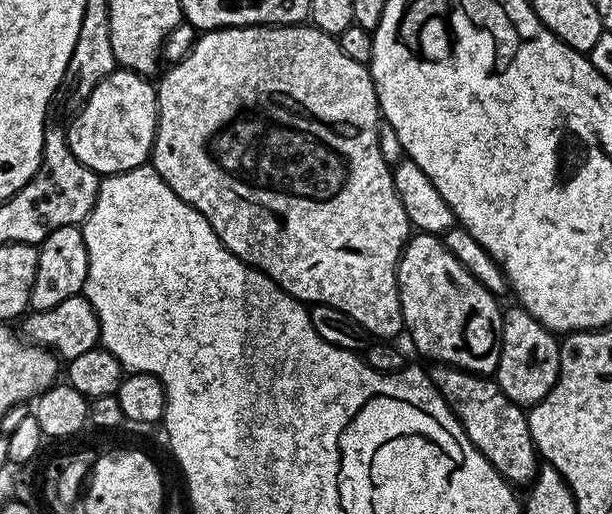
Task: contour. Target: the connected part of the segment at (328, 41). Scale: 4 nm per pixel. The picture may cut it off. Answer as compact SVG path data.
M310 23L302 24L250 24L244 28L214 28L211 32L203 32L198 37L193 46L193 50L189 50L189 54L176 64L170 65L157 80L157 91L159 93L159 121L157 122L157 134L153 142L153 150L149 161L150 167L155 169L156 174L167 183L172 190L178 194L181 199L189 206L196 208L205 219L209 222L209 226L213 226L213 230L217 234L217 238L221 238L221 242L228 250L234 254L238 260L244 260L251 267L263 272L272 282L278 284L279 287L294 298L301 300L308 305L324 304L325 306L333 306L337 310L341 310L345 314L349 314L349 318L353 318L361 326L365 326L365 330L375 338L395 338L398 332L404 331L403 315L401 314L401 302L399 301L399 283L397 282L397 270L399 269L399 257L403 254L403 248L407 244L409 237L412 235L413 229L411 219L405 214L405 206L401 202L401 198L395 189L395 178L393 175L392 165L388 164L387 159L383 157L383 151L379 145L379 125L381 123L381 113L379 111L379 99L375 93L375 83L371 81L371 69L361 62L353 62L353 58L349 58L349 54L345 54L345 50L341 50L338 39L322 32L321 29L312 26Z

